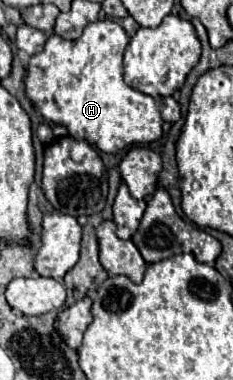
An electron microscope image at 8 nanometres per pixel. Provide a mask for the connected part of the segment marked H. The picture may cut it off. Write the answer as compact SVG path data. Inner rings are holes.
M109 18L87 24L77 40L63 40L57 34L49 36L45 48L29 58L23 78L27 98L47 122L65 126L69 136L85 140L107 154L159 140L163 120L155 100L123 82L123 52L127 44L129 36L125 30Z

